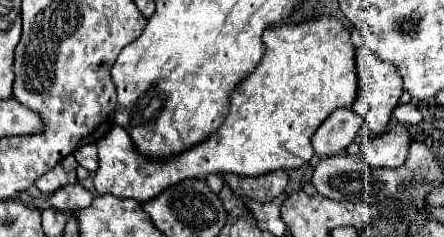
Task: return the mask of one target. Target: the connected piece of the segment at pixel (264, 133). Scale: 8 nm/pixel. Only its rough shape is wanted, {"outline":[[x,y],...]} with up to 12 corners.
{"outline":[[332,16],[272,26],[210,140],[168,162],[114,126],[96,192],[148,202],[186,178],[306,164],[358,88]]}

